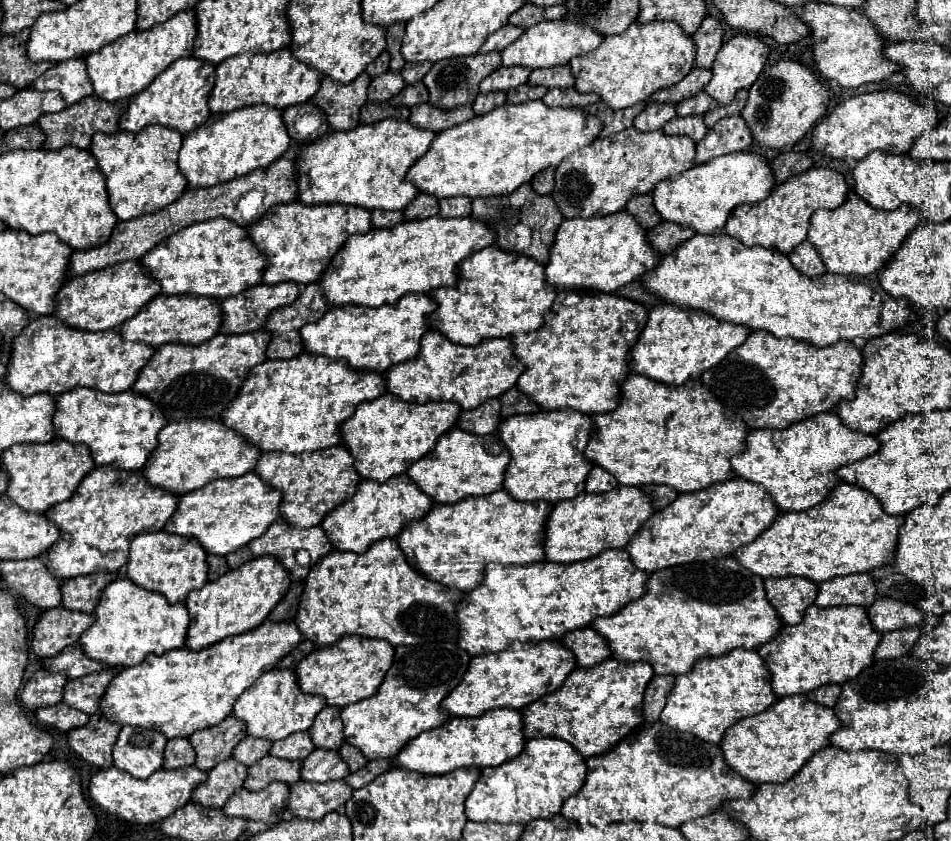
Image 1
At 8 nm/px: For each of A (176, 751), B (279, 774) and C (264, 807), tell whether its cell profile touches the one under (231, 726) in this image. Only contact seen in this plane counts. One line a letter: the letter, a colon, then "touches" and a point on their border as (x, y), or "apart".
A: touches (193, 749)
B: apart
C: apart

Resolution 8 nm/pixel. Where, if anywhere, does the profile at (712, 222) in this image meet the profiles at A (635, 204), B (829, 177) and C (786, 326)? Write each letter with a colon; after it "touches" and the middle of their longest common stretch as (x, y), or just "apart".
A: touches (654, 207)
B: touches (746, 203)
C: touches (709, 234)

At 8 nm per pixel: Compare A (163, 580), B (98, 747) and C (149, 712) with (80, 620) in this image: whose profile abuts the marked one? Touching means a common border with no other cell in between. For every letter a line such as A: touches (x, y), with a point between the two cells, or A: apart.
A: apart
B: apart
C: apart

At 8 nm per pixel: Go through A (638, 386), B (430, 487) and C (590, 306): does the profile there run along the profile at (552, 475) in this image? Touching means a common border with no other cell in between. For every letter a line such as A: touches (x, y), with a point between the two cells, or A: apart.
A: touches (587, 441)
B: touches (507, 462)
C: touches (566, 409)

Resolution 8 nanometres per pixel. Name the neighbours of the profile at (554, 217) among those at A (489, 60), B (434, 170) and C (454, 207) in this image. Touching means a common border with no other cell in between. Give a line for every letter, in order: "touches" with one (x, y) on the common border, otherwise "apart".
A: apart
B: touches (501, 194)
C: touches (470, 206)

